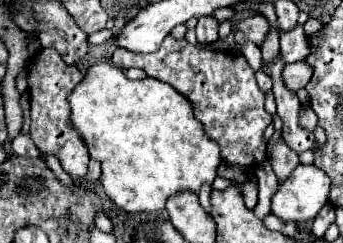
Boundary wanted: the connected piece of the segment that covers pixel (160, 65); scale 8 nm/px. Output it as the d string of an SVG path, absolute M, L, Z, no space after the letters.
M169 35L163 45L149 55L131 53L129 49L117 47L113 53L113 63L121 69L139 67L149 77L165 81L185 95L195 107L195 117L203 121L207 135L219 143L221 157L227 165L255 169L267 159L263 131L271 123L271 115L263 107L265 95L255 81L255 71L241 53L199 49L189 45L185 39L179 41Z

